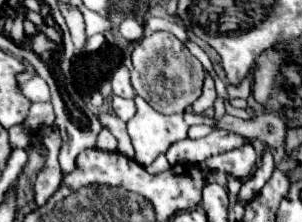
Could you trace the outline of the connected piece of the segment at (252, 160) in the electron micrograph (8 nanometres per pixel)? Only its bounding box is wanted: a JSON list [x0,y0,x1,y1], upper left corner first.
[199,143,256,177]

